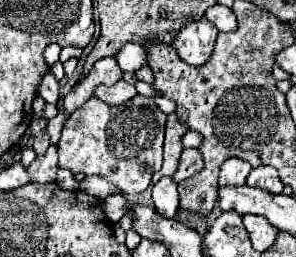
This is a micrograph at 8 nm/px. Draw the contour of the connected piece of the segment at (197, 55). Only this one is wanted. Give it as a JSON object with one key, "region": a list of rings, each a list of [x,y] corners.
{"region":[[[202,17],[180,31],[180,35],[174,39],[174,49],[188,65],[200,67],[212,55],[216,37],[218,29],[206,17]]]}

